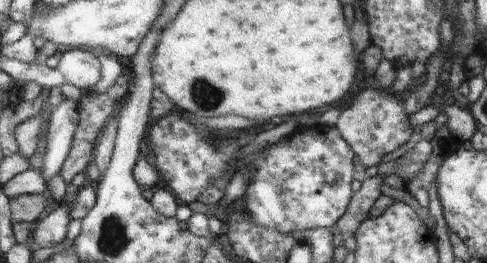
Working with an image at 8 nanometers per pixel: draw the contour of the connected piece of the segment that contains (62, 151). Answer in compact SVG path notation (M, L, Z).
M62 97L60 104L51 110L47 147L41 168L46 183L61 171L64 160L70 152L78 120L78 103L72 102L70 98Z

